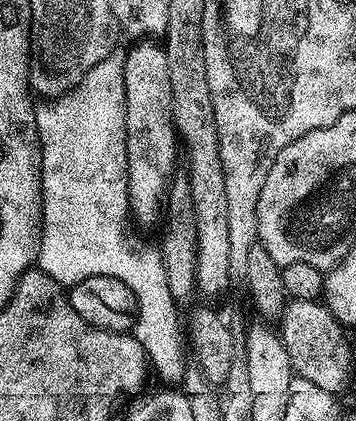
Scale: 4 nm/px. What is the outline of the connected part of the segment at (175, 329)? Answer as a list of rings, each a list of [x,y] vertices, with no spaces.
[[[120,48],[111,51],[111,55],[107,55],[107,59],[103,59],[99,63],[95,63],[95,67],[91,67],[87,71],[87,75],[83,75],[83,79],[74,89],[67,90],[66,93],[52,99],[45,99],[36,106],[37,110],[37,130],[39,131],[39,139],[41,140],[41,250],[37,253],[36,264],[46,273],[51,275],[51,279],[55,279],[55,283],[72,287],[83,283],[83,279],[91,279],[92,277],[114,277],[123,283],[127,283],[127,287],[131,287],[131,291],[137,300],[137,324],[135,326],[135,336],[137,342],[143,347],[145,356],[149,358],[152,372],[157,373],[157,377],[162,381],[162,386],[177,387],[185,377],[187,368],[187,341],[183,336],[183,317],[177,314],[178,298],[171,295],[171,287],[167,287],[167,271],[161,262],[161,254],[156,248],[153,249],[132,249],[129,241],[125,238],[125,220],[130,220],[129,212],[129,188],[127,187],[127,131],[125,130],[125,92],[123,91],[123,71],[125,70],[125,53]]]

